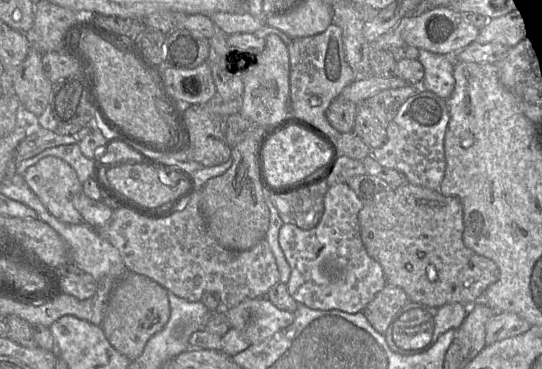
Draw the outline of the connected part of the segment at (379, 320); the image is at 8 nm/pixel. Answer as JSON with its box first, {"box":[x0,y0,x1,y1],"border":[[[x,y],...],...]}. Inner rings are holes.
{"box":[362,285,409,335],"border":[[[386,285],[362,311],[371,326],[385,335],[395,315],[409,302],[399,287]]]}

